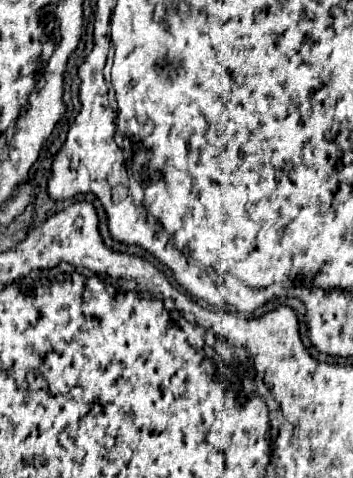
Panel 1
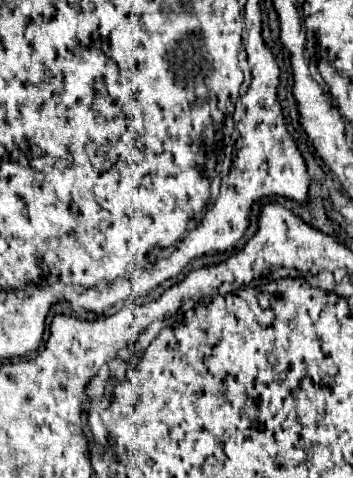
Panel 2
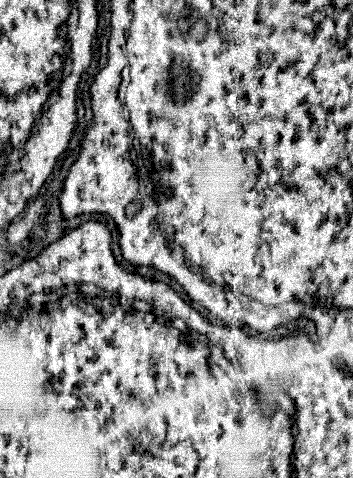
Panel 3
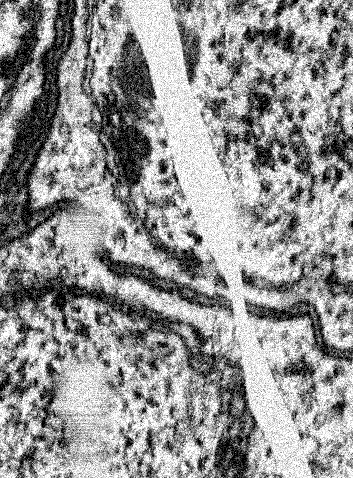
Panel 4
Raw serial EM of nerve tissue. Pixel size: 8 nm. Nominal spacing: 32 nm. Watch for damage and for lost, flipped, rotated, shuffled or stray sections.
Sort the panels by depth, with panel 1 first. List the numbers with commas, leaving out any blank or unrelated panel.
1, 3, 2, 4

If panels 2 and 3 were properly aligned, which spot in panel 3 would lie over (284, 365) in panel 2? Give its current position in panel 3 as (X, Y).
(80, 383)

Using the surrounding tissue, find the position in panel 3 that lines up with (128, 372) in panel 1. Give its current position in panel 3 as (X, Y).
(140, 392)

